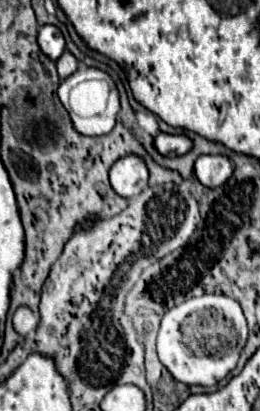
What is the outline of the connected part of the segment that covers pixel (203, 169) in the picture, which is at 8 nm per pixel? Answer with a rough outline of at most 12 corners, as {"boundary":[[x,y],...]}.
{"boundary":[[200,156],[194,176],[206,188],[220,188],[232,176],[226,156]]}

